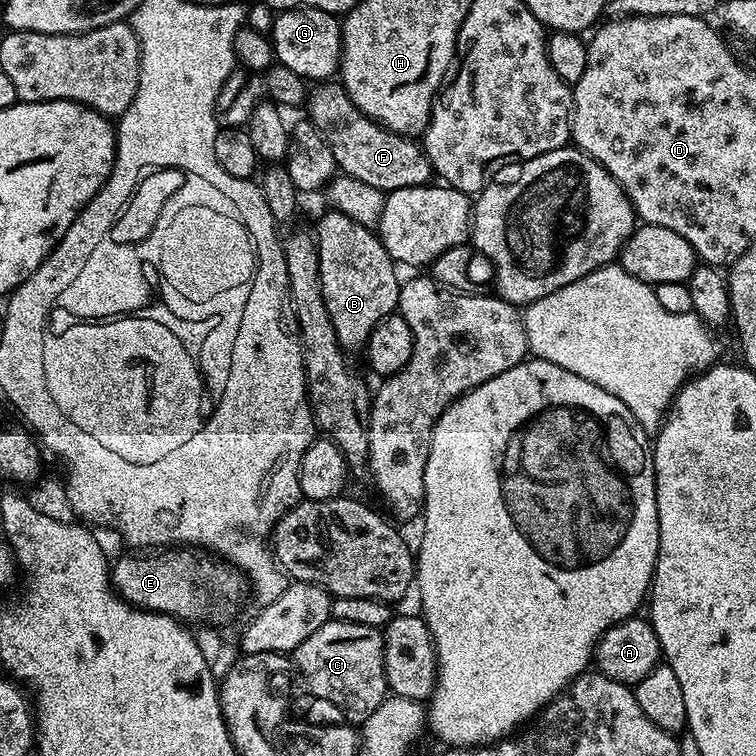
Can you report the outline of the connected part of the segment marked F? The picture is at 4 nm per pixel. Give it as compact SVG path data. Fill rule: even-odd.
M320 82L307 93L307 119L326 138L343 175L358 178L366 186L374 186L385 194L403 188L423 188L433 179L432 164L423 147L415 139L390 132L371 120L346 94L339 82ZM333 83L333 84L332 84ZM316 88L316 89L314 89Z

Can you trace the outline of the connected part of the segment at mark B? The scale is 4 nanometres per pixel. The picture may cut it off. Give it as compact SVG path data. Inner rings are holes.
M333 208L314 228L314 239L318 246L322 298L326 298L326 310L330 310L334 334L338 334L345 353L359 353L380 319L397 311L402 283L401 277L396 277L397 265L371 227L354 222Z

